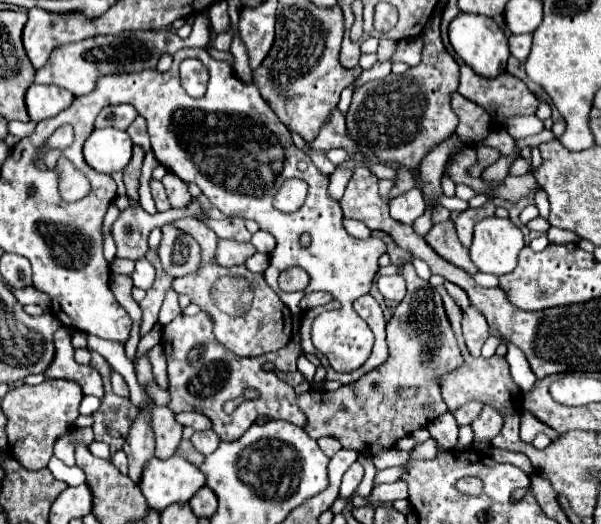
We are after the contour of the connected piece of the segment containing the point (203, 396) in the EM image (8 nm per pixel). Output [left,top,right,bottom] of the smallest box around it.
[162,311,306,441]

